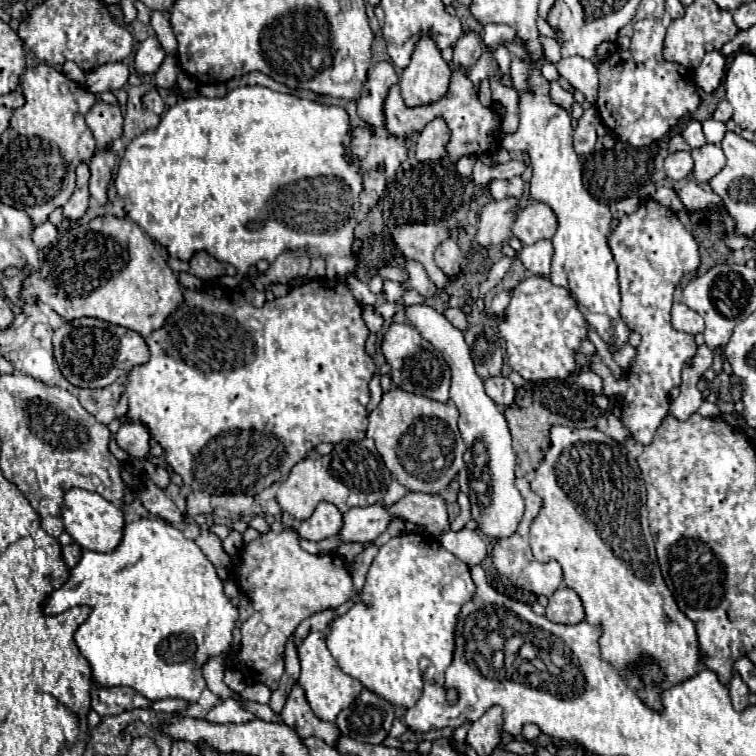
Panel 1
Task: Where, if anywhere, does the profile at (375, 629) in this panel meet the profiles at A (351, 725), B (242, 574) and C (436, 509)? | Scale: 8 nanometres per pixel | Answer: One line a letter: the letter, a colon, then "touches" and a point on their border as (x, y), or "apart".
A: touches (381, 697)
B: touches (360, 597)
C: touches (429, 534)

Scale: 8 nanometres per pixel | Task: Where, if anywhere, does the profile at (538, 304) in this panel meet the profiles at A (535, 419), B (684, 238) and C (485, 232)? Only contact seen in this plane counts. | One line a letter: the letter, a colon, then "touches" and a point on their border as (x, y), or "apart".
A: touches (548, 379)
B: touches (576, 360)
C: apart

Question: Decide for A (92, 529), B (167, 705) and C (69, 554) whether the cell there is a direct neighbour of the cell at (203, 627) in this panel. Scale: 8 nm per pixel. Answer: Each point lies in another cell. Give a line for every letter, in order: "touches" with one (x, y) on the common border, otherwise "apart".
A: touches (109, 551)
B: touches (171, 697)
C: touches (78, 560)

